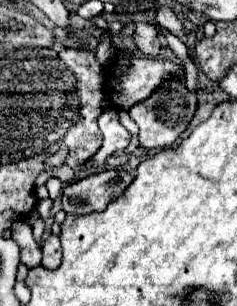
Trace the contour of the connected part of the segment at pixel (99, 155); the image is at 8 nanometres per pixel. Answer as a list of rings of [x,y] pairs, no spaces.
[[[106,110],[98,118],[98,126],[104,136],[104,142],[102,142],[100,150],[90,158],[92,166],[104,166],[108,156],[124,150],[130,144],[130,132],[120,124],[116,110]]]

